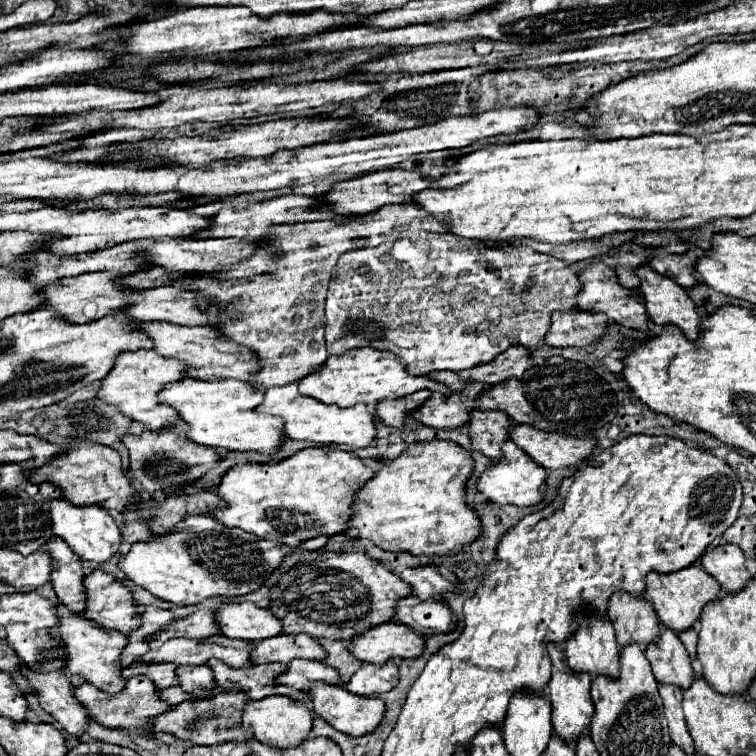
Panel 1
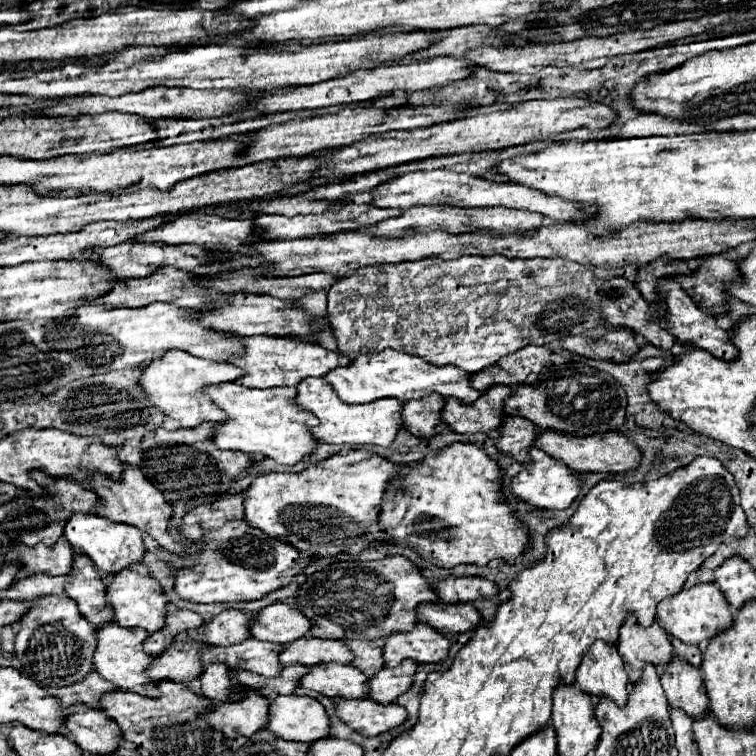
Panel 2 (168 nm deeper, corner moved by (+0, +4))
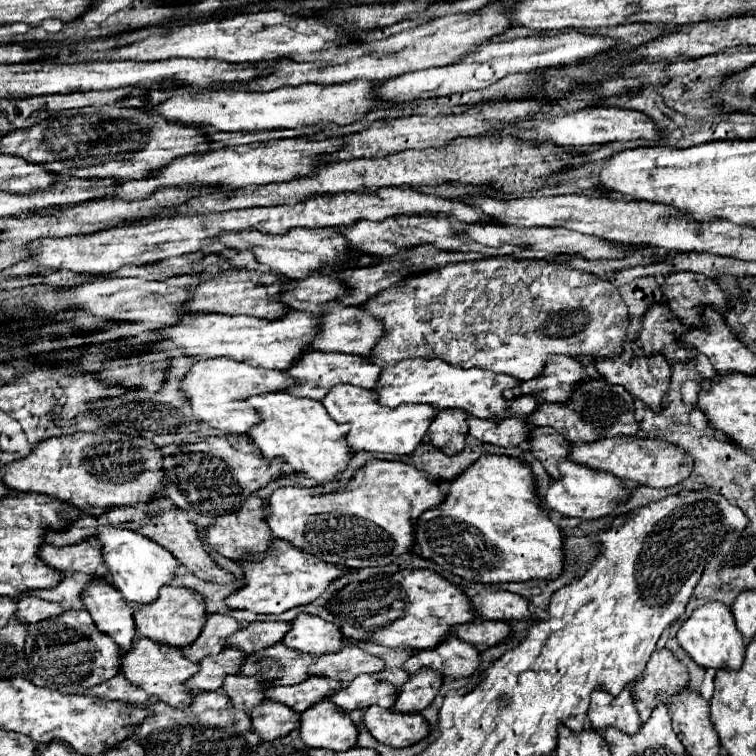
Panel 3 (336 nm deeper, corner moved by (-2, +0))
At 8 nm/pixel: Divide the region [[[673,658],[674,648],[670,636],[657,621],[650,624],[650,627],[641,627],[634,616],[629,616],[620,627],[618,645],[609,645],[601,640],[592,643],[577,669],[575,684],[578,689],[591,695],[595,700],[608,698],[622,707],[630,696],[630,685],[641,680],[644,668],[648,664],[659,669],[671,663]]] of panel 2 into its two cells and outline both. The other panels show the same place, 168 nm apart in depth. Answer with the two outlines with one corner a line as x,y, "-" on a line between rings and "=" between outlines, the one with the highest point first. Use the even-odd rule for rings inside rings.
629,616
620,627
616,646
630,685
641,680
648,664
659,669
671,663
674,658
673,644
664,628
657,621
650,624
650,627
641,627
634,616
=
601,640
592,643
577,669
575,684
595,700
608,698
624,706
630,696
630,681
617,646

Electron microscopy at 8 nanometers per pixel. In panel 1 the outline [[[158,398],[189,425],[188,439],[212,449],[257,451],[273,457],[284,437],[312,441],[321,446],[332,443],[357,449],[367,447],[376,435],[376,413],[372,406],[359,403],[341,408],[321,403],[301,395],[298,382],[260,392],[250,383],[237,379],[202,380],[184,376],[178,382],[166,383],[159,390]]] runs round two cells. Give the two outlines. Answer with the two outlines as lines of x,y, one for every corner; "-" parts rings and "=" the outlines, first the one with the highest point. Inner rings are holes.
184,376
184,379
178,382
166,383
166,386
159,390
158,398
162,403
170,405
178,416
189,425
186,437
194,443
207,446
207,448
220,447
230,452
257,451
273,457
285,437
283,418
254,411
263,401
264,392
255,390
248,382
231,378
202,380
=
298,382
265,390
263,401
254,411
283,418
286,438
312,441
321,446
332,443
355,449
363,448
371,444
376,435
376,413
372,406
359,403
353,407
341,408
334,404
321,403
317,399
301,395

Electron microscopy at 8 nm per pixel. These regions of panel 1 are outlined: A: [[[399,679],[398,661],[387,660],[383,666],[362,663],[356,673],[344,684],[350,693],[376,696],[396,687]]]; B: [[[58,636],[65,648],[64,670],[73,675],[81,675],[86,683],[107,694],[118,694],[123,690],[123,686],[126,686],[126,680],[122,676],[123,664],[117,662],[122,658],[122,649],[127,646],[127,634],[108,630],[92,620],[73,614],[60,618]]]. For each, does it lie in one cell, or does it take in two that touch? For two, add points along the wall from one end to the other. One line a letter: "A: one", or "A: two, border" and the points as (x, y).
A: one
B: one

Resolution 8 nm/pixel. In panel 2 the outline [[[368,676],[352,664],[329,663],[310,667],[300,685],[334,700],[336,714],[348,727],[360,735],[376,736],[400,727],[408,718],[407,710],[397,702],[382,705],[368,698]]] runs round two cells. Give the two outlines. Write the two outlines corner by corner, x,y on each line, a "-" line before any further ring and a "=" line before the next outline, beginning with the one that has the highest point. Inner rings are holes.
329,663
310,667
300,685
331,700
368,697
368,676
352,664
=
373,699
334,700
336,714
360,735
376,736
400,727
408,718
407,710
397,702
382,705

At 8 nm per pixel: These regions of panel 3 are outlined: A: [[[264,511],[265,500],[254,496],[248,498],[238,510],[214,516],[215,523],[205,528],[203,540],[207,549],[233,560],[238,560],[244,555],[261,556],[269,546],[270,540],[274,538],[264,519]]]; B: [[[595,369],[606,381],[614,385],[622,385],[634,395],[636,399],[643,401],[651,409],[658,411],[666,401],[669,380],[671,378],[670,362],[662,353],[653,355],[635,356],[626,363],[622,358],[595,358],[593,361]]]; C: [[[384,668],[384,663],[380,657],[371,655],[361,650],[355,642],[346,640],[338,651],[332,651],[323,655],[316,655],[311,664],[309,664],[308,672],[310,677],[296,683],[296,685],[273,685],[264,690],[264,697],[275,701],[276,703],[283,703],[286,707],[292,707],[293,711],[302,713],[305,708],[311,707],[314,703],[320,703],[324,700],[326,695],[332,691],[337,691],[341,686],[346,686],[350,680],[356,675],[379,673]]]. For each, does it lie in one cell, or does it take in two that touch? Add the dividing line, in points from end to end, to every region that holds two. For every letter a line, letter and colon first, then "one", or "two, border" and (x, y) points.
A: one
B: one
C: two, border (310, 676), (312, 674), (320, 674), (328, 678), (334, 678), (342, 685)

